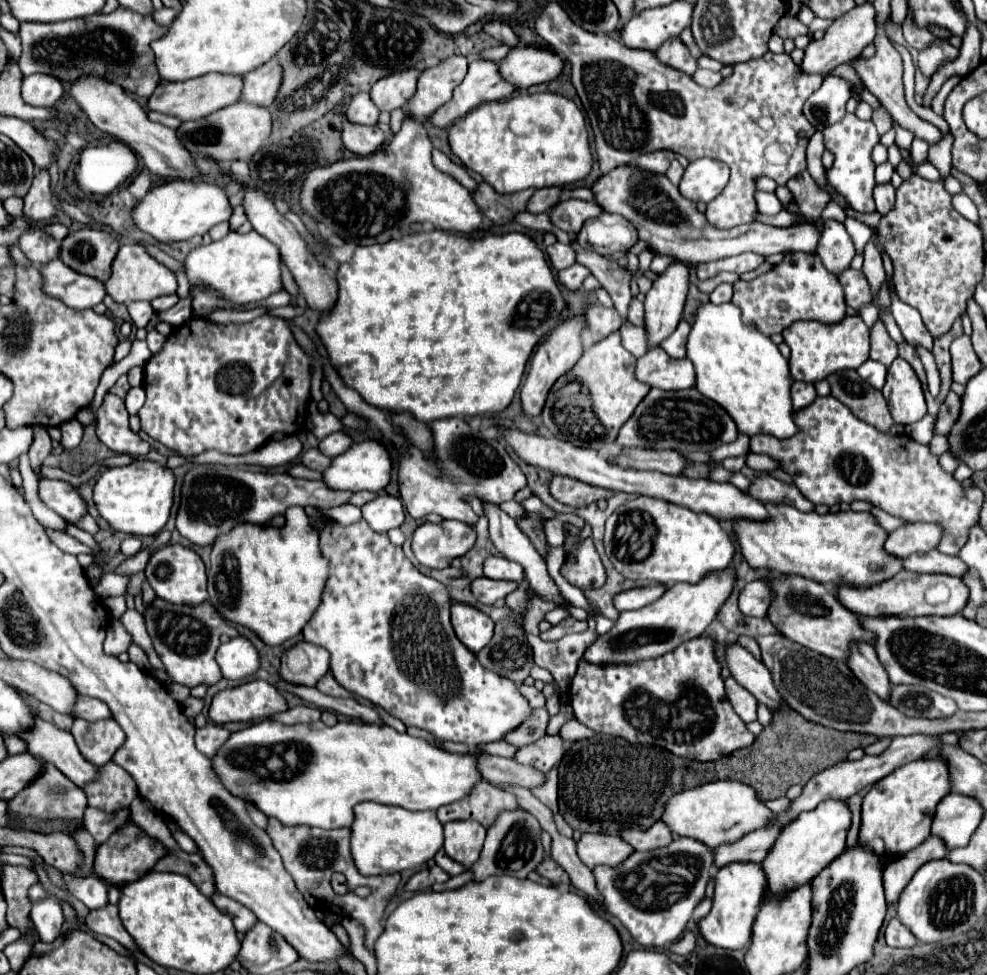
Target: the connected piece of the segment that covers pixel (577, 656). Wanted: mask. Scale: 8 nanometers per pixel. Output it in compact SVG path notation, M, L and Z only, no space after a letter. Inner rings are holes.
M585 630L581 634L563 636L557 642L543 642L539 636L533 636L533 634L529 634L527 638L533 648L535 664L549 670L557 686L563 692L567 692L577 672L577 664L583 658L583 652L591 644L593 636L597 636L597 632Z

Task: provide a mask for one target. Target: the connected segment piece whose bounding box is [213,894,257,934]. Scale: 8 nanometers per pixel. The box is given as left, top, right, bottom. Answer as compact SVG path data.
M213 896L213 902L217 904L217 908L223 908L225 914L229 914L233 918L233 924L237 928L237 932L249 932L249 928L253 928L257 924L257 916L245 908L243 904L227 898L227 896Z

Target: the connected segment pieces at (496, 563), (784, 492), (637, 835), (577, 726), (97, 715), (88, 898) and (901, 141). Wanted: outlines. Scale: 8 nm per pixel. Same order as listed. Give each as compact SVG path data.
M489 556L485 560L485 576L493 580L507 580L523 584L523 568L517 562L505 560L503 556Z
M761 474L759 480L755 480L753 486L749 486L747 492L753 496L759 496L763 502L789 504L801 512L813 512L813 508L815 508L809 500L805 500L805 496L801 496L801 492L797 490L795 484L779 482L767 474Z
M657 822L645 832L643 830L625 830L625 832L621 832L621 838L625 842L629 842L635 850L641 850L641 852L657 850L657 848L663 848L673 842L671 828L665 822Z
M572 719L562 726L559 735L567 742L565 746L569 747L573 742L595 736L595 733L576 719Z
M81 696L81 704L77 704L77 716L83 720L89 720L89 722L113 718L107 704L103 704L101 700L95 700L95 698L85 698L85 696Z
M69 872L63 874L67 888L73 892L75 898L79 898L89 910L99 910L105 908L109 904L107 898L107 884L95 876L89 876L89 880L81 880L81 884L73 884L73 880L69 880Z
M895 124L895 128L897 128L897 138L895 138L895 142L903 148L903 150L911 150L911 142L913 142L913 134L911 132L907 132L907 130L903 130L903 128L899 128L897 124Z

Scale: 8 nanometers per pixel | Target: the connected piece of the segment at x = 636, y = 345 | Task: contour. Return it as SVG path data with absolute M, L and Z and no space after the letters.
M623 322L621 328L619 328L619 334L621 334L621 342L623 346L633 354L633 356L643 356L647 352L645 348L645 330L639 328L639 326L633 326L629 322Z

